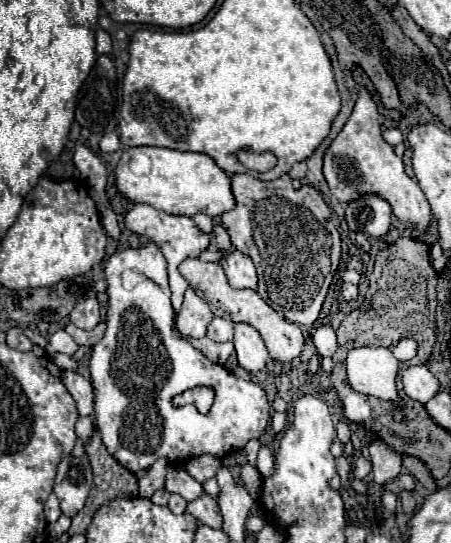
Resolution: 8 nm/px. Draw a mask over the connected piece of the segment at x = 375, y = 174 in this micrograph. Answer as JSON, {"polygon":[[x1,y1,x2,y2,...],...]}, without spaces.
{"polygon":[[361,89,347,125,335,137,335,141,331,143,331,147,325,153,323,175,329,183,329,189,341,203,349,203,365,193,377,193,389,201,395,217,399,221,409,223,419,233,427,233,431,219,433,219,431,207,429,207,423,191,419,189,417,181,405,173,401,157,397,157,393,153,393,147,383,141,377,105,365,89]]}

